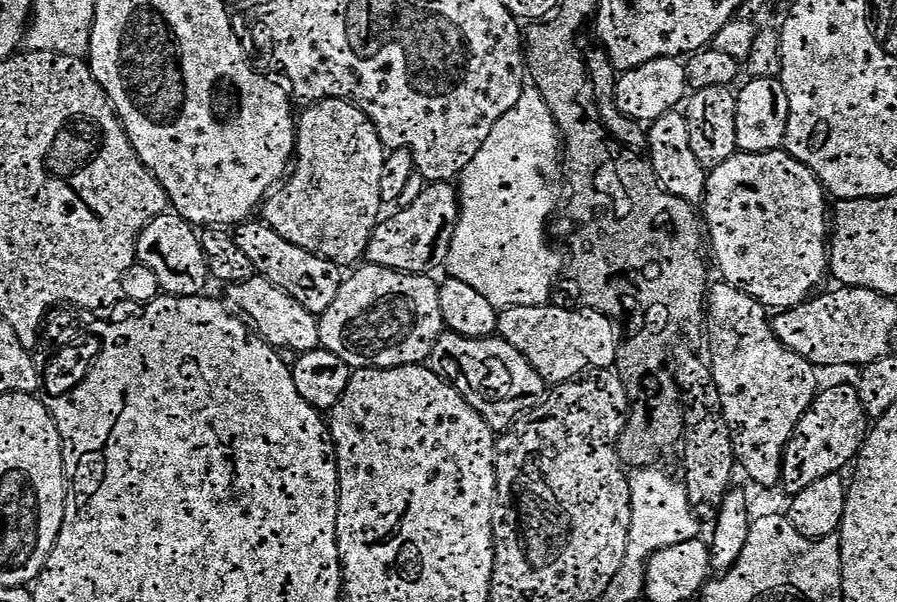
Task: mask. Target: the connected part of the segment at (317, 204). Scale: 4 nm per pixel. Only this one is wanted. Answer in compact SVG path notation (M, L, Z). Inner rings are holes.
M330 99L323 101L319 106L311 107L303 113L304 125L301 126L300 132L295 133L296 151L294 153L294 167L291 169L290 175L267 197L263 203L262 220L268 224L286 243L290 243L294 248L301 248L307 252L312 252L315 256L320 256L324 260L332 260L334 264L345 266L352 264L355 260L363 261L367 244L371 240L372 232L375 230L378 221L381 219L380 204L382 205L382 193L384 190L384 162L386 159L386 149L383 140L379 135L371 134L368 136L368 128L370 132L370 121L368 115L360 109L355 103L345 102L342 100Z

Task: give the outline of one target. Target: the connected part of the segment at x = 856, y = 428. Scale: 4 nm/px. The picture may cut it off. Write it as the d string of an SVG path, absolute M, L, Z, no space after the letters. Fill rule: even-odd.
M838 385L821 392L804 416L800 418L790 441L785 447L780 468L780 490L795 498L812 484L844 469L859 457L859 450L870 426L867 414L853 386Z

